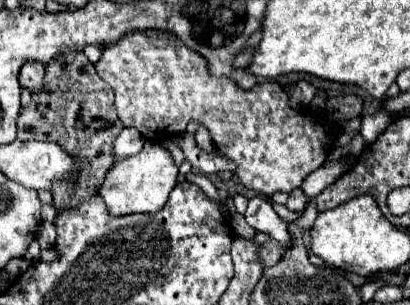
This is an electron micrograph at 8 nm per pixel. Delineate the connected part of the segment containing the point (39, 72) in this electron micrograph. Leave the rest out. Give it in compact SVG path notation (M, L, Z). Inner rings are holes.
M26 63L20 71L20 85L30 93L42 91L42 79L44 79L44 67L40 63Z

